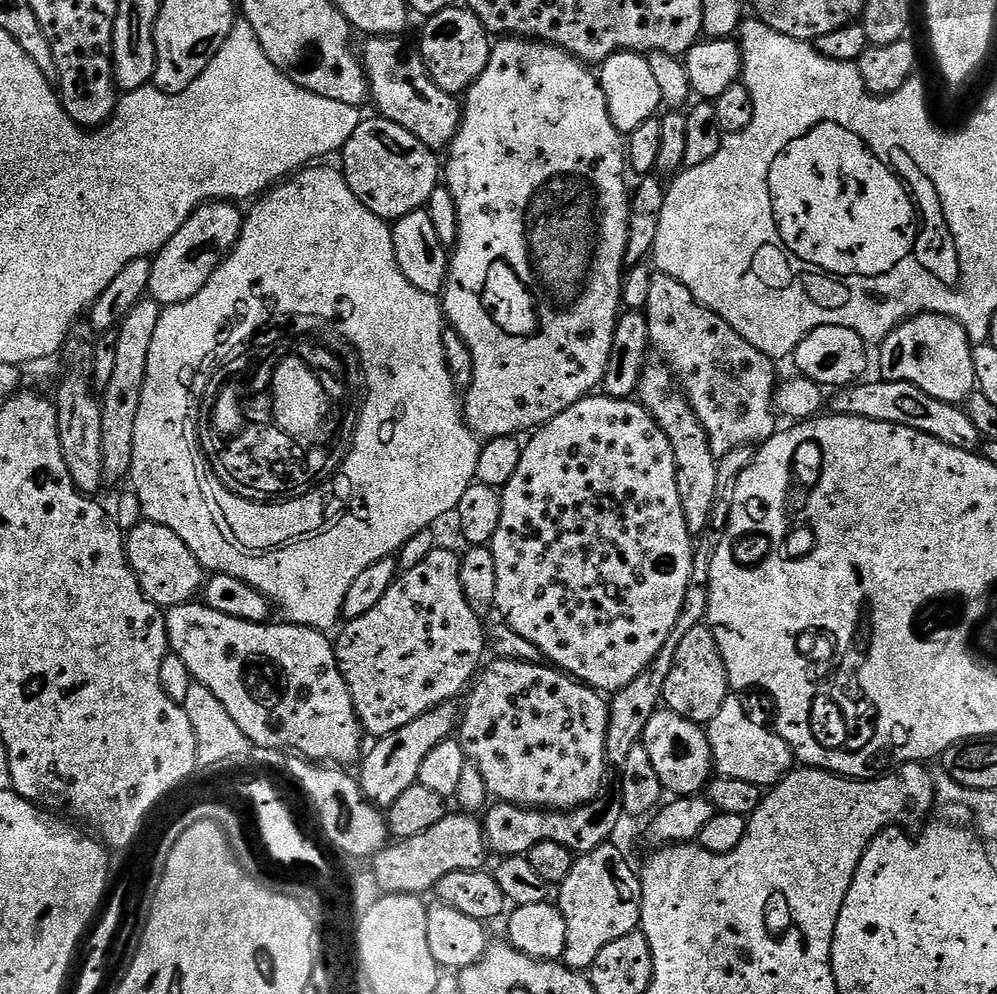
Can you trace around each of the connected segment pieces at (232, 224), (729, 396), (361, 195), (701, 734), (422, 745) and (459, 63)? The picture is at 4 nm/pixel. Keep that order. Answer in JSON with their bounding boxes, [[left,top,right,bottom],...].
[[148,200,245,306],[646,272,778,457],[342,118,442,222],[642,710,713,797],[358,702,462,810],[418,6,493,97]]

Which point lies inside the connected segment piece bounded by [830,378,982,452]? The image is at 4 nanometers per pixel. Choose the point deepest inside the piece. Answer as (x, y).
(901, 403)

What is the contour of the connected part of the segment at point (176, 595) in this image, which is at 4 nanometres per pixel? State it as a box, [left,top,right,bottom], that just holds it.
[126,519,206,610]

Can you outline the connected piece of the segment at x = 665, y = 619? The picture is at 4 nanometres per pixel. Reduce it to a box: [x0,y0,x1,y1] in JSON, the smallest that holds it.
[490,394,694,694]

